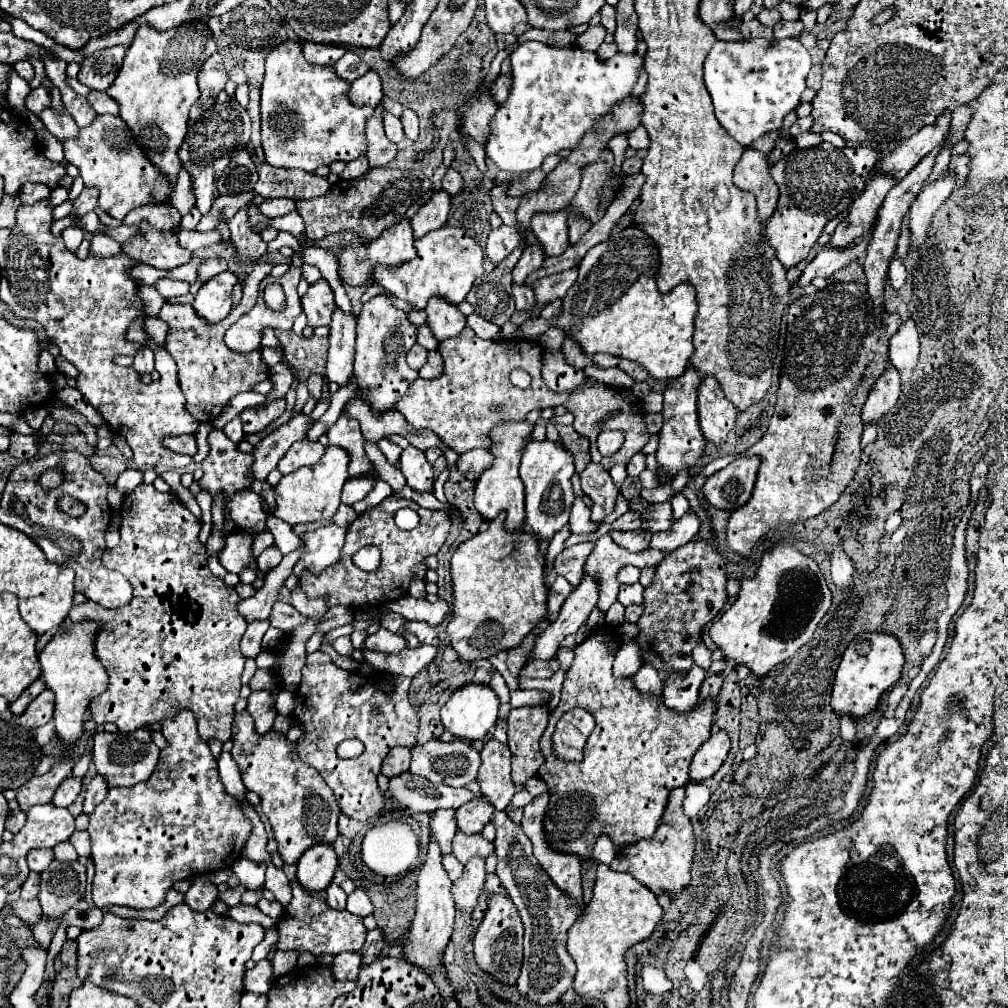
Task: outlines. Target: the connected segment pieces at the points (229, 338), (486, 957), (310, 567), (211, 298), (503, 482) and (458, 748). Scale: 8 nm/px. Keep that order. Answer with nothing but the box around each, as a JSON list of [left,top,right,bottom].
[[225,267,301,353],[473,895,523,987],[293,525,347,579],[191,271,237,325],[475,421,533,531],[411,739,481,787]]

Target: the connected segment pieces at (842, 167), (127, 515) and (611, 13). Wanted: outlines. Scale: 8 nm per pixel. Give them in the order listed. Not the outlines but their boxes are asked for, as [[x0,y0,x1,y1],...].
[[765,143,879,269],[67,485,247,741],[603,5,615,33]]

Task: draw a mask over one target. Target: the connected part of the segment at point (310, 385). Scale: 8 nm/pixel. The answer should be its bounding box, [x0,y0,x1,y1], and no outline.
[307,373,323,401]

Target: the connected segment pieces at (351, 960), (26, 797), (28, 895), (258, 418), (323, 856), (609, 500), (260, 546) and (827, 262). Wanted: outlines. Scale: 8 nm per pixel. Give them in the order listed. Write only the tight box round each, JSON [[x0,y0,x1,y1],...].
[[331,953,361,981],[17,759,73,813],[21,873,39,899],[241,399,285,435],[297,847,337,893],[581,463,619,523],[253,528,274,558],[797,235,871,287]]

